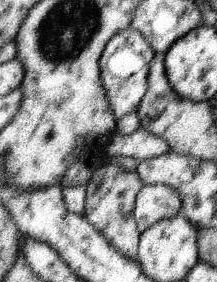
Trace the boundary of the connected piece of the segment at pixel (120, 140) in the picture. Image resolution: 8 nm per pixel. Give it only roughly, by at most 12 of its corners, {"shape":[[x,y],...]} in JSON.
{"shape":[[139,128],[107,140],[109,157],[141,163],[166,154],[163,137]]}

